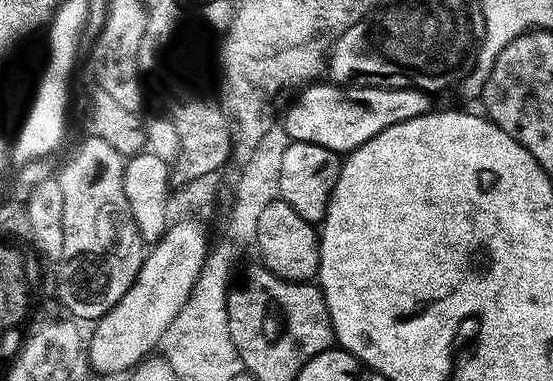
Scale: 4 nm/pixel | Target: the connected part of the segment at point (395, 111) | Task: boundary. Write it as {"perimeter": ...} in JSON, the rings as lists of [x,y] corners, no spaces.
{"perimeter":[[[319,80],[307,85],[302,94],[286,110],[284,127],[291,142],[307,142],[320,148],[330,149],[336,155],[345,156],[372,140],[384,128],[392,124],[404,124],[404,120],[416,120],[416,116],[431,113],[430,98],[425,89],[416,86],[384,86],[381,84],[331,84]]]}

